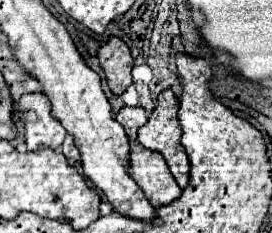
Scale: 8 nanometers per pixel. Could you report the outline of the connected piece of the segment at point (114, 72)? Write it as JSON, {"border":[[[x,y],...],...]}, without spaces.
{"border":[[[111,38],[107,44],[99,48],[99,64],[107,76],[109,90],[121,96],[131,86],[131,68],[133,58],[127,44],[121,38]]]}

